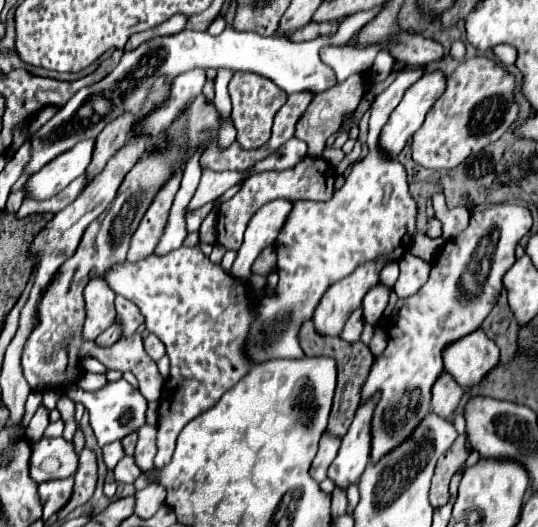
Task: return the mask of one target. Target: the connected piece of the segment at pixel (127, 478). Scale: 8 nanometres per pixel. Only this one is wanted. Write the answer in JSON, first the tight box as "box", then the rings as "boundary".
{"box":[113,456,141,484],"boundary":[[[125,456],[125,458],[121,458],[121,460],[117,462],[117,466],[113,468],[113,474],[115,474],[115,480],[117,480],[117,482],[133,484],[133,482],[139,478],[141,470],[137,470],[137,466],[135,466],[135,462],[133,462],[131,456]]]}

